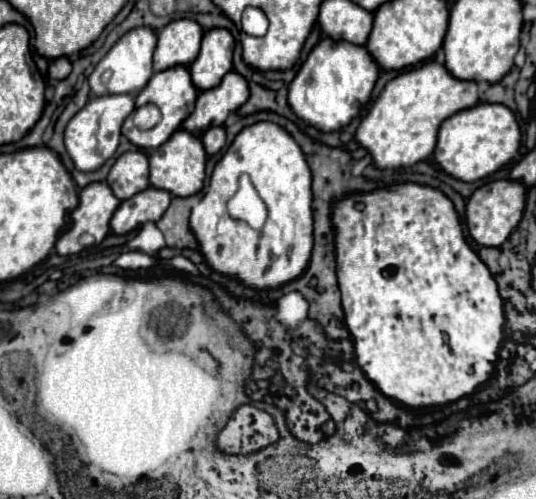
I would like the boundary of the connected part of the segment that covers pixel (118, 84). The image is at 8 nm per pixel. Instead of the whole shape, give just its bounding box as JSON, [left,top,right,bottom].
[89,26,157,96]

